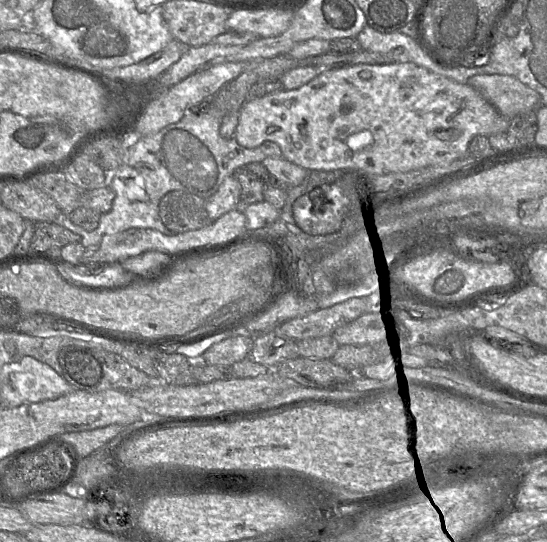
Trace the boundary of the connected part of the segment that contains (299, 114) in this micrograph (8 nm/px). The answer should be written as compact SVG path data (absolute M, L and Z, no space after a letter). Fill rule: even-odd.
M412 62L357 64L324 69L300 88L247 100L239 110L234 138L248 149L272 141L279 145L286 160L308 171L390 174L449 165L467 156L469 143L475 136L490 137L505 133L508 127L509 120L468 84L460 84Z

